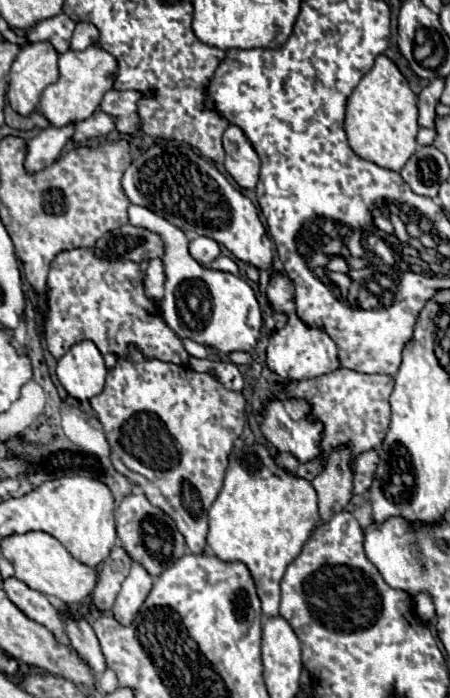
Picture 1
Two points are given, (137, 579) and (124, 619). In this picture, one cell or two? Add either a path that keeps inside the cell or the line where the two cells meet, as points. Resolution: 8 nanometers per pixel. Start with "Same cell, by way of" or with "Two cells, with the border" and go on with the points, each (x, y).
Same cell, by way of (127, 610)

